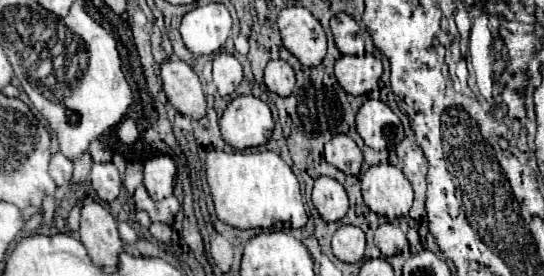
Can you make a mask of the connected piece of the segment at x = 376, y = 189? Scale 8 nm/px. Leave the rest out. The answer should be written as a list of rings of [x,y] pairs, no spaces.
[[[376,164],[362,176],[362,196],[366,206],[386,218],[406,216],[412,206],[412,186],[392,164]]]

